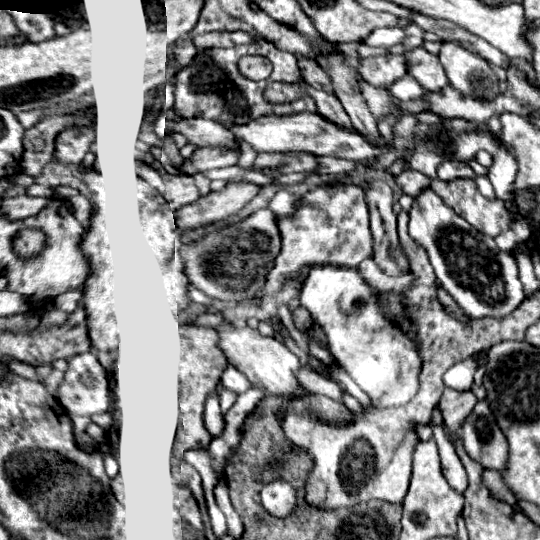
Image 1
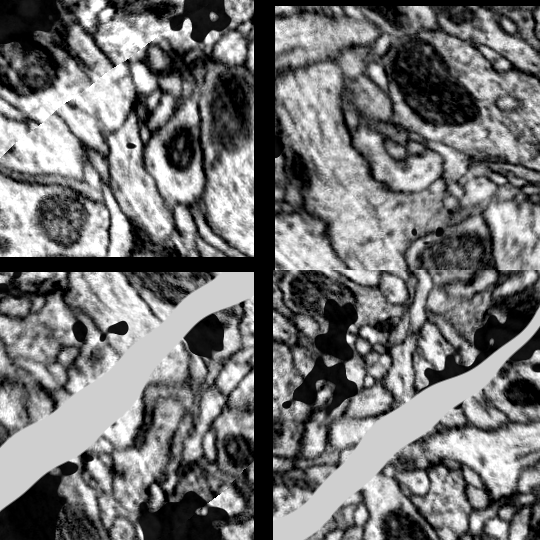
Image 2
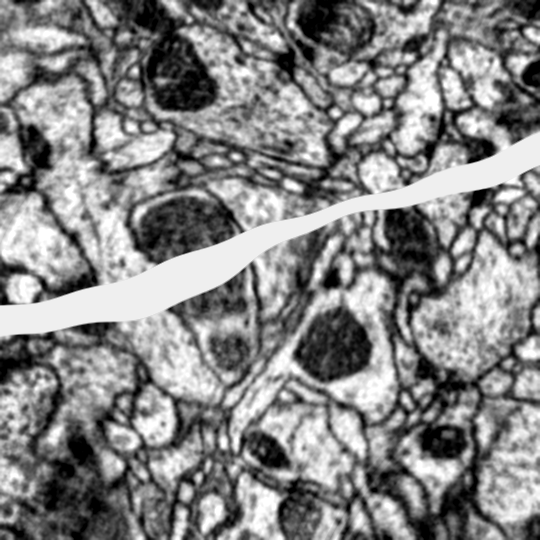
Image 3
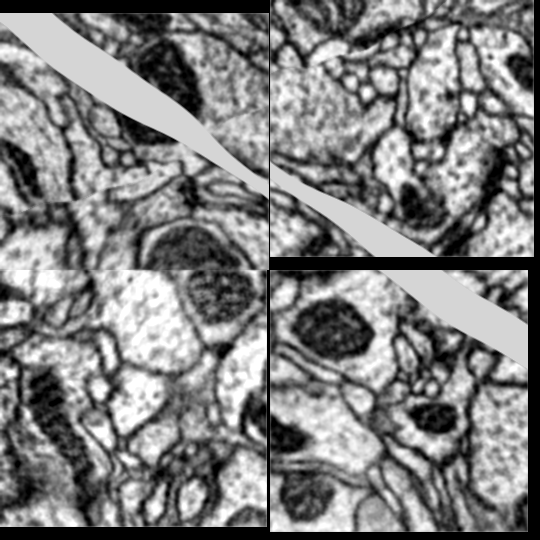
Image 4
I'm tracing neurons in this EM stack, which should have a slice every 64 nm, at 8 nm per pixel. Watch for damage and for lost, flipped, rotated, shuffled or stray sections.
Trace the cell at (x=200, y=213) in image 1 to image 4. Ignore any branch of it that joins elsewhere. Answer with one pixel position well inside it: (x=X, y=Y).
(x=215, y=188)

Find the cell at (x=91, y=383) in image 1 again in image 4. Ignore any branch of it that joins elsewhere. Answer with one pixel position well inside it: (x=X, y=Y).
(x=137, y=398)

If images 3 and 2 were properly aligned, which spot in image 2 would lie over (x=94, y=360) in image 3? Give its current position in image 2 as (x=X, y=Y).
(x=42, y=320)

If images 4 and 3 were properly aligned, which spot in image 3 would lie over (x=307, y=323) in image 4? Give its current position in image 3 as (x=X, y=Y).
(x=315, y=344)

